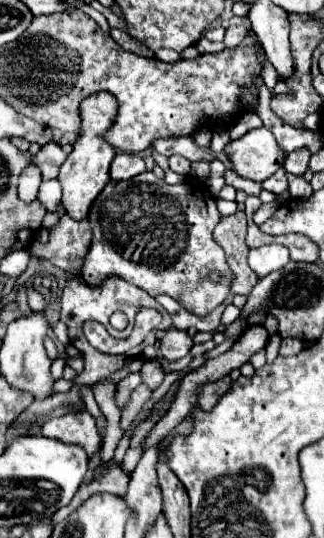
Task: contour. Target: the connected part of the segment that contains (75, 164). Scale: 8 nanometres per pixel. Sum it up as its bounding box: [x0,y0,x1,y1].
[60,92,118,220]

